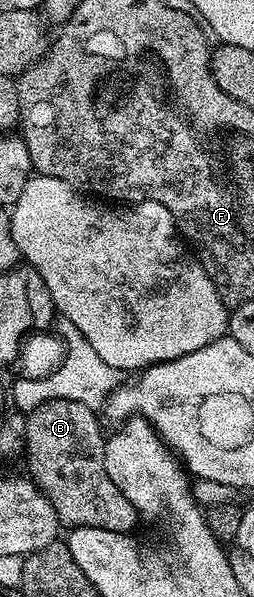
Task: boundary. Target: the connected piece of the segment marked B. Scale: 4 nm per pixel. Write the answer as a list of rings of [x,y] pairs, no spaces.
[[[47,400],[39,404],[39,408],[28,411],[24,434],[23,459],[29,465],[28,477],[47,496],[51,508],[55,508],[58,523],[62,527],[90,526],[103,528],[116,534],[130,533],[133,525],[139,522],[136,508],[115,488],[111,476],[107,476],[107,468],[103,464],[106,435],[101,434],[101,426],[97,423],[98,411],[87,404],[79,404],[79,400]]]

